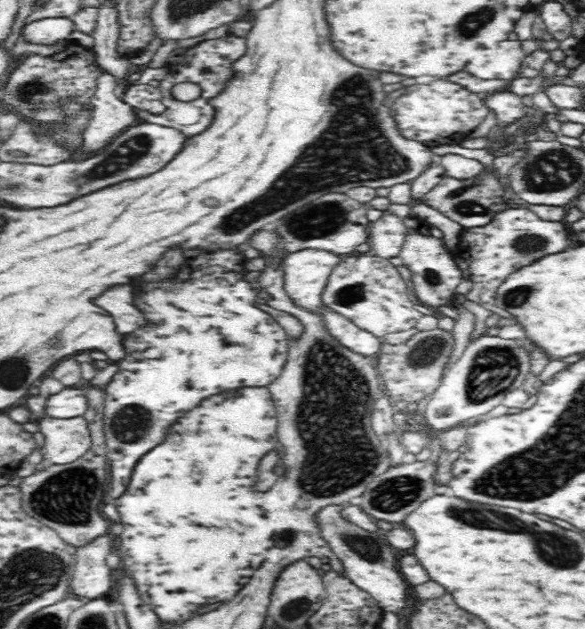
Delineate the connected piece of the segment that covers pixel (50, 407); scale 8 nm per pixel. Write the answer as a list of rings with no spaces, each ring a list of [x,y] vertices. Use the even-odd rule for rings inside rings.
[[[65,388],[46,396],[44,415],[53,419],[73,419],[82,416],[87,407],[87,398],[84,396],[84,388]]]

